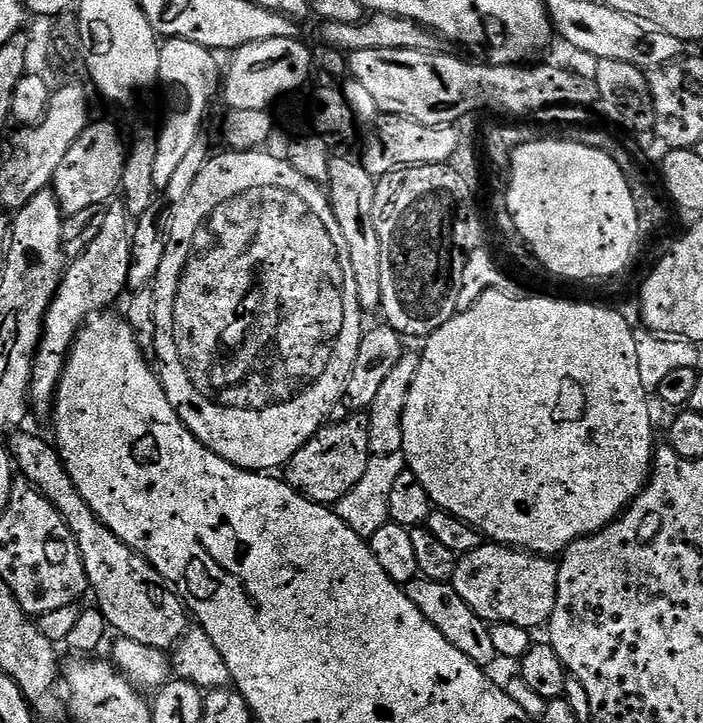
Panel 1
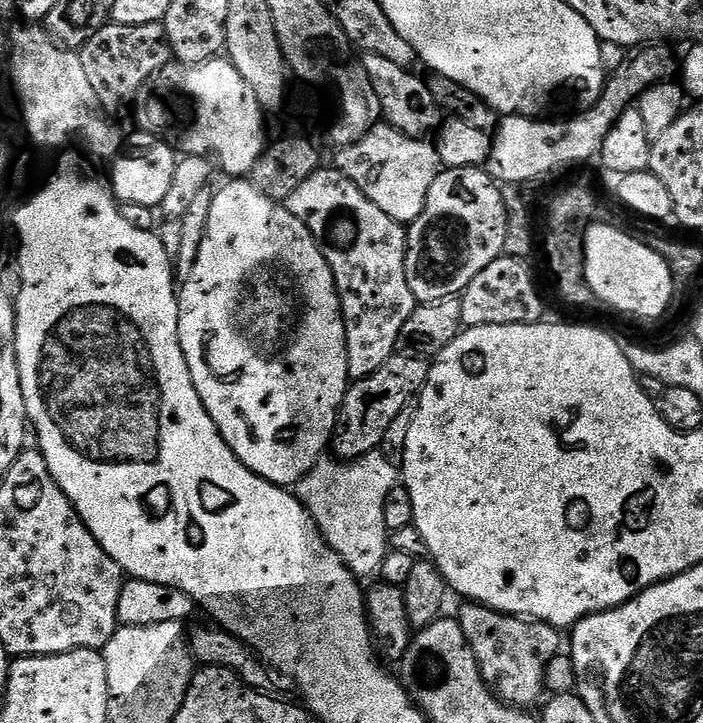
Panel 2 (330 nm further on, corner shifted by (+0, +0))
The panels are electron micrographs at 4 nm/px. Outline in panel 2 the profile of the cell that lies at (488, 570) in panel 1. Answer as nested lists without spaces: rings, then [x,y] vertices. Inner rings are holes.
[[[461,603],[458,619],[466,642],[474,650],[484,683],[513,706],[532,706],[540,695],[545,695],[544,671],[550,658],[561,651],[561,633],[552,625],[522,616],[508,616],[484,604]]]

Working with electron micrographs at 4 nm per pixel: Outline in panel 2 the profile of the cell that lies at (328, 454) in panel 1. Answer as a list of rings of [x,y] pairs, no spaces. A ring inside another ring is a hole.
[[[393,354],[383,366],[374,370],[374,374],[349,383],[348,392],[340,403],[340,413],[336,415],[331,451],[336,451],[335,455],[344,462],[377,451],[383,445],[386,430],[390,430],[390,422],[394,422],[394,418],[409,407],[414,393],[427,380],[429,367],[429,361],[419,356]]]

